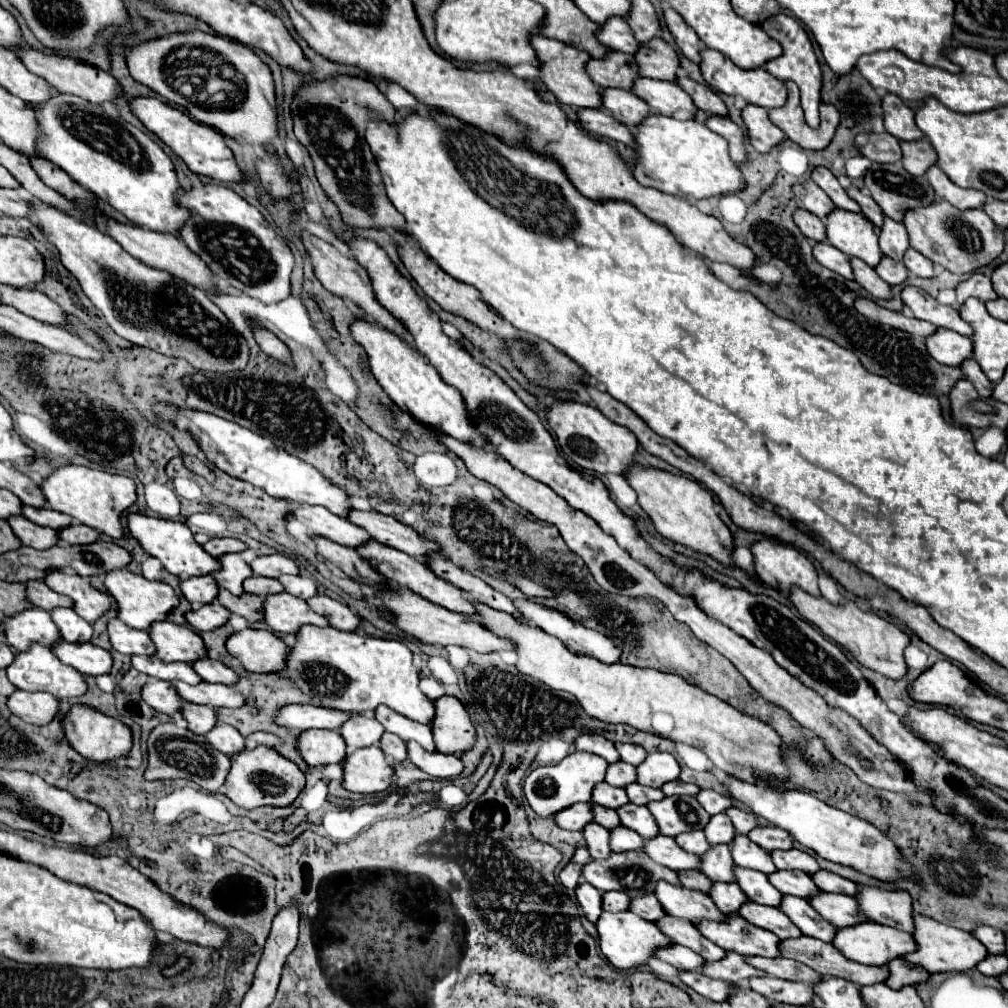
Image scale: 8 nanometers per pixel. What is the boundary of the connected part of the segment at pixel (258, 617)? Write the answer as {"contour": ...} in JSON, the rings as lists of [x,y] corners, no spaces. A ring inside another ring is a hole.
{"contour":[[[219,590],[219,596],[217,600],[227,608],[231,610],[233,614],[239,614],[243,616],[247,622],[261,622],[263,620],[263,602],[265,598],[261,596],[253,596],[253,594],[243,594],[243,596],[233,596],[231,592],[227,590]]]}

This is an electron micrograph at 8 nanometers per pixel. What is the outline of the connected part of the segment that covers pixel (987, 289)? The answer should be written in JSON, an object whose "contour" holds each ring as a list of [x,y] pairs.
{"contour":[[[975,272],[969,280],[965,280],[957,286],[957,304],[963,304],[971,296],[979,298],[981,302],[989,302],[989,300],[997,298],[997,294],[991,286],[991,280],[979,272]]]}

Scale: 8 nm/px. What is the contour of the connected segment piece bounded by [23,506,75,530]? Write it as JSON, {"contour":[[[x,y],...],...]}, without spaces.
{"contour":[[[23,506],[23,516],[29,518],[31,522],[39,524],[39,526],[49,526],[55,530],[61,530],[63,526],[71,526],[75,524],[73,518],[67,518],[67,514],[59,514],[51,508],[31,508],[31,506]]]}

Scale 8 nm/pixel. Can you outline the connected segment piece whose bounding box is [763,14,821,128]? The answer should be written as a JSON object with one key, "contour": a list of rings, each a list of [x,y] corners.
{"contour":[[[779,14],[771,20],[767,20],[763,24],[763,30],[783,46],[783,56],[767,62],[765,70],[779,80],[791,80],[799,86],[801,104],[805,110],[805,120],[811,128],[817,128],[819,126],[819,104],[821,104],[821,70],[819,70],[819,62],[817,62],[817,56],[813,52],[813,44],[809,40],[805,28],[795,18],[787,16],[787,14]]]}

